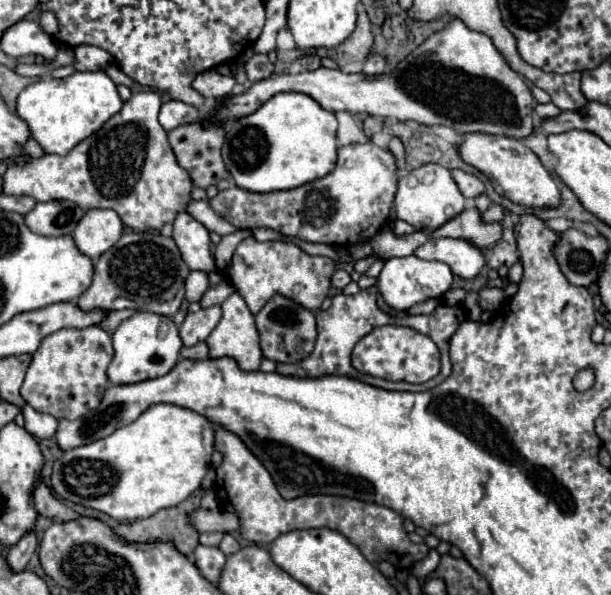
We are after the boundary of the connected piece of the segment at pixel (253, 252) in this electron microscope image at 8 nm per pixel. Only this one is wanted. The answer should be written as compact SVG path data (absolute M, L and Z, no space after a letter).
M254 238L242 240L232 258L232 268L226 268L228 280L236 286L238 294L246 300L252 314L256 314L270 298L272 294L280 292L294 302L298 302L304 308L318 310L322 300L326 298L330 290L330 278L336 270L336 264L332 258L326 256L310 256L296 244L286 242L258 242Z

